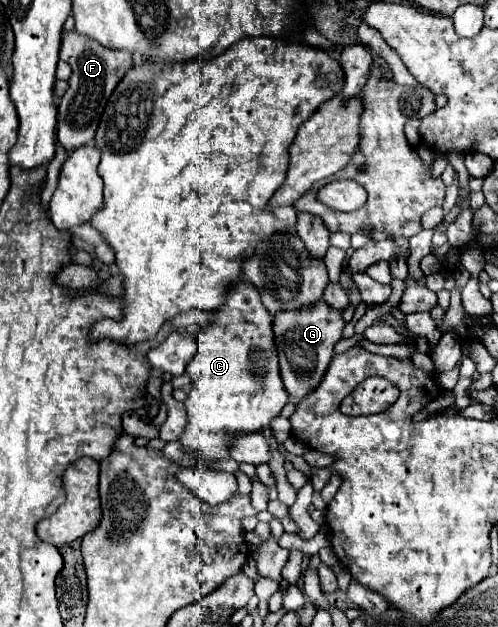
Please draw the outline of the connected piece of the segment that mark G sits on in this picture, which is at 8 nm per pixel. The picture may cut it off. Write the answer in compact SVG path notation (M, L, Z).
M324 301L316 303L312 309L278 313L274 317L274 341L280 357L280 375L292 403L298 405L304 397L308 397L308 393L312 393L312 389L320 385L334 357L334 345L342 339L342 329L342 313L330 309Z

